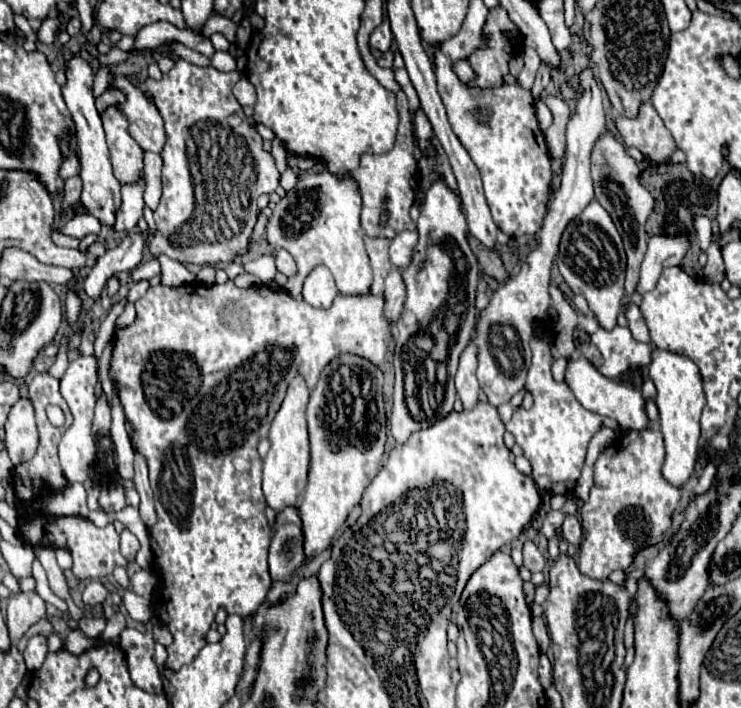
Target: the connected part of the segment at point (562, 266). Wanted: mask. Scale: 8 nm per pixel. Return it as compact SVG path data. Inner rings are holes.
M591 200L591 204L587 204L587 208L575 216L571 224L567 224L559 244L557 266L569 288L575 294L579 292L585 296L599 324L605 330L611 330L617 324L617 316L621 312L621 296L625 294L625 250L611 216L597 200Z

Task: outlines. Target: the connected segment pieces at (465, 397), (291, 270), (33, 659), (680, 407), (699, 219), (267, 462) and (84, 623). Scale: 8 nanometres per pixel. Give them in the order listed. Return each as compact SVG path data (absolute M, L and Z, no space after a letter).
M469 344L461 356L461 364L455 376L457 394L465 410L475 408L475 404L479 402L479 384L475 378L475 370L477 370L477 348Z
M283 248L277 250L277 270L283 272L285 276L295 276L295 272L297 272L293 256L287 250L283 250Z
M43 634L31 636L29 644L25 648L25 654L23 654L27 670L31 670L31 672L39 670L43 660L45 660L45 656L47 656L47 636L43 636Z
M655 350L649 374L657 386L655 404L659 408L661 432L663 432L665 448L667 448L667 456L665 456L665 464L663 464L663 478L671 486L683 488L689 482L689 478L693 476L695 466L699 462L699 440L701 440L699 418L701 418L701 410L705 406L705 394L703 394L699 368L687 356L673 354L667 350Z
M695 216L695 228L697 228L701 250L707 250L707 246L711 244L711 220L705 216Z
M299 376L289 384L287 396L271 424L271 448L263 460L263 494L269 508L281 512L287 506L295 506L307 484L309 472L309 440L307 440L307 420L305 406L309 400L309 390L305 380Z
M81 618L79 628L87 638L99 638L105 628L105 618Z

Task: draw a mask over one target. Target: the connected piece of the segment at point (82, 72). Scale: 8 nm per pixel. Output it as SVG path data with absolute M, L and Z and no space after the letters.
M75 56L67 64L65 72L67 72L67 84L63 86L63 98L65 98L65 104L67 104L73 120L75 120L75 126L77 126L77 146L79 146L81 178L83 178L81 202L89 214L93 214L97 220L101 220L101 224L113 228L115 214L117 214L119 204L121 204L121 194L119 194L119 182L115 180L113 170L111 170L111 160L109 160L109 150L107 150L107 142L105 142L101 116L95 108L95 98L91 94L93 72L91 72L91 66L81 56Z

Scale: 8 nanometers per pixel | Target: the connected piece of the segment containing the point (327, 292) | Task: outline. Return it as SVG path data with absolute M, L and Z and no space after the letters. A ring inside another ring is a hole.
M317 266L313 272L307 274L305 284L303 284L303 298L315 308L329 308L337 296L335 280L327 268Z

